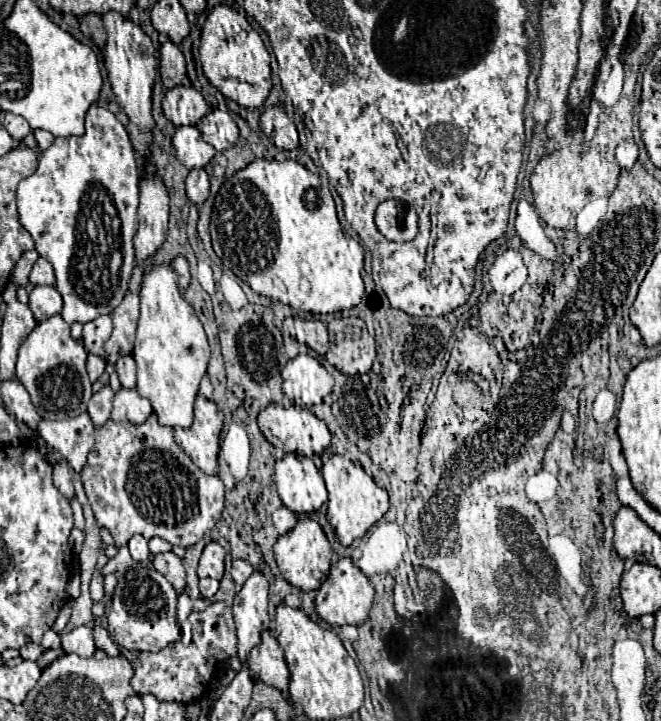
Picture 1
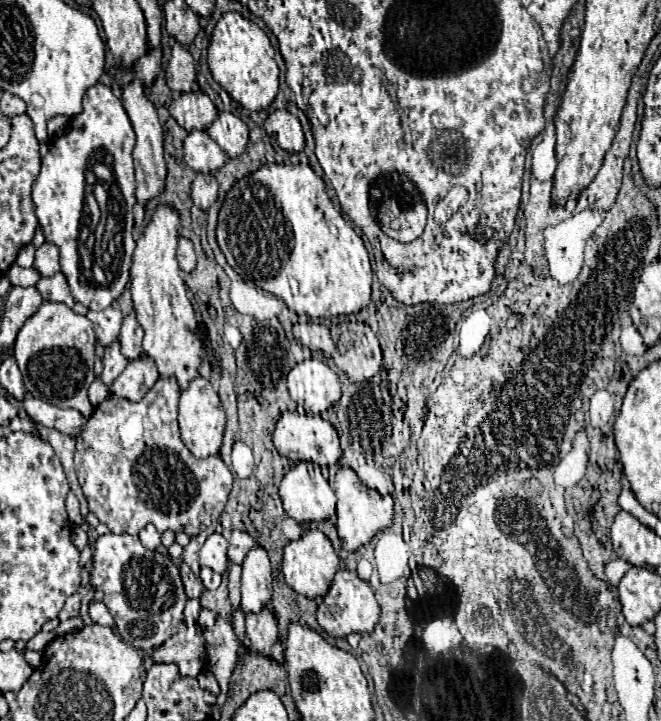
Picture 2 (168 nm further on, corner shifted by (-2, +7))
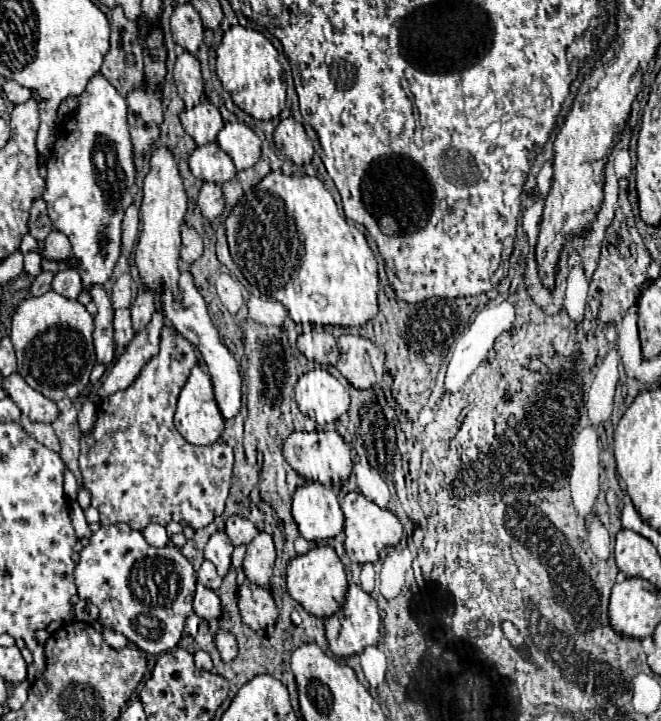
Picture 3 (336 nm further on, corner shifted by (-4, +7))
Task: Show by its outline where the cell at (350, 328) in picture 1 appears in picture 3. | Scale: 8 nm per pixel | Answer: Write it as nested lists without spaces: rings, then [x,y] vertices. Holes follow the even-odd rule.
[[[342,334],[338,338],[340,360],[336,368],[354,388],[370,388],[382,380],[382,352],[380,348],[364,336]]]

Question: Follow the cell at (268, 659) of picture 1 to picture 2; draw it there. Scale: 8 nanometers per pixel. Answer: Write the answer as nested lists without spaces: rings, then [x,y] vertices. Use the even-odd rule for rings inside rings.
[[[262,608],[258,614],[246,614],[246,636],[250,640],[250,648],[264,656],[270,656],[270,646],[278,640],[274,614],[268,608]]]

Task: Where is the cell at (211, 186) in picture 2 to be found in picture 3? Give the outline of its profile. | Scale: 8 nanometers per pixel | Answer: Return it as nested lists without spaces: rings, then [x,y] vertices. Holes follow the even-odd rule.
[[[204,182],[204,186],[200,188],[200,194],[198,194],[198,206],[206,220],[218,218],[224,210],[224,196],[222,196],[220,186],[214,182]]]

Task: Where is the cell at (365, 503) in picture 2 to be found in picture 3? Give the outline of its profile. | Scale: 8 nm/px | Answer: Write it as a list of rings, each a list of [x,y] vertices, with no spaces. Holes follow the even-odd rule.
[[[352,490],[344,496],[342,500],[342,512],[345,516],[344,548],[346,554],[352,562],[356,564],[366,564],[366,562],[376,562],[378,554],[392,544],[398,544],[402,538],[402,524],[398,520],[398,516],[394,512],[390,512],[388,508],[380,508],[374,502],[370,502],[362,492]]]

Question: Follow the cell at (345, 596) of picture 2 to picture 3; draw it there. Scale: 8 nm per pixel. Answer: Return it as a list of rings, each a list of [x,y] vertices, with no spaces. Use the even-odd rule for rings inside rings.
[[[350,582],[344,604],[340,606],[338,612],[334,612],[332,616],[326,618],[326,638],[328,638],[330,650],[336,656],[358,654],[358,652],[362,652],[362,648],[378,642],[378,638],[380,638],[380,626],[382,626],[382,618],[380,618],[376,600],[368,592],[364,592],[358,584]]]

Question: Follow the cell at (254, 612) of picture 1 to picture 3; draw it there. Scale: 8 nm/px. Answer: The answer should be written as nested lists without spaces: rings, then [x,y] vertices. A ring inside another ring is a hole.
[[[260,532],[246,548],[246,558],[244,558],[246,578],[260,588],[268,588],[272,578],[274,558],[276,558],[276,550],[272,536]]]

